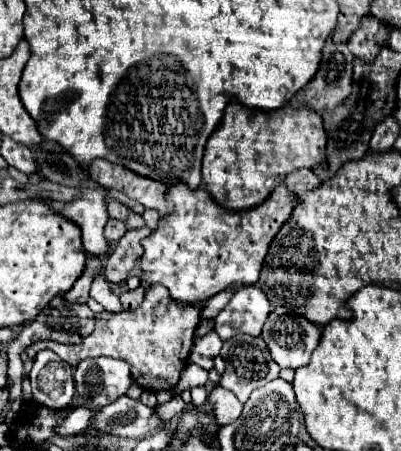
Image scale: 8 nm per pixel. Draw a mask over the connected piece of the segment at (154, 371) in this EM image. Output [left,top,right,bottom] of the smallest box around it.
[25,286,199,392]

